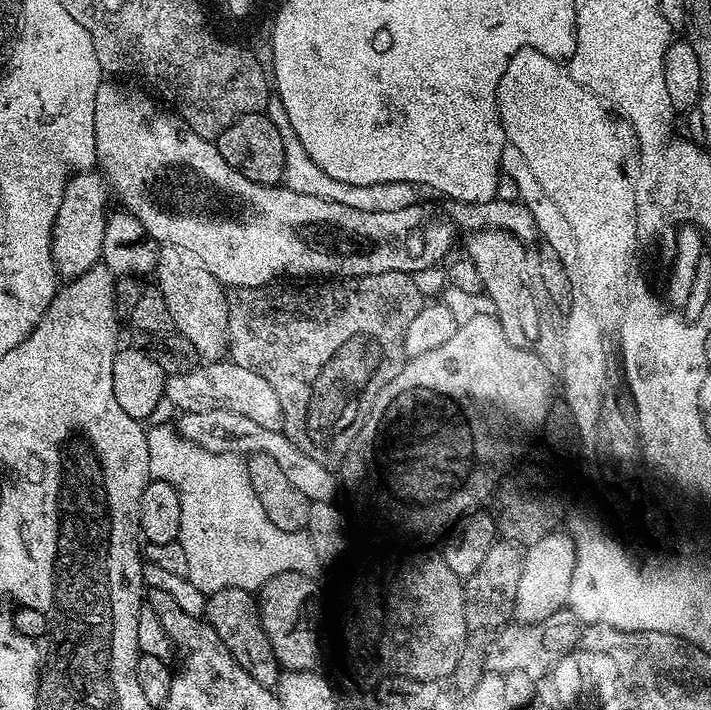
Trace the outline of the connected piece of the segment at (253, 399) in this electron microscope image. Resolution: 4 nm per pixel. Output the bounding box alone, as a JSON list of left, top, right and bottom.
[164,358,284,432]

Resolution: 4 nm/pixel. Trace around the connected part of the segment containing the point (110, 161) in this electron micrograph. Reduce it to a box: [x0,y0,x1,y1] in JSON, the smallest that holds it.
[94,82,458,288]

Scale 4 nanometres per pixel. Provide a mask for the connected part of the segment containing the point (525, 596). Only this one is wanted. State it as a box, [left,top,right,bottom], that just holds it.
[514,530,576,624]

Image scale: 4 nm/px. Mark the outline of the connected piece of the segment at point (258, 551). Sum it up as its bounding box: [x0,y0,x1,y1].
[147,424,322,594]

